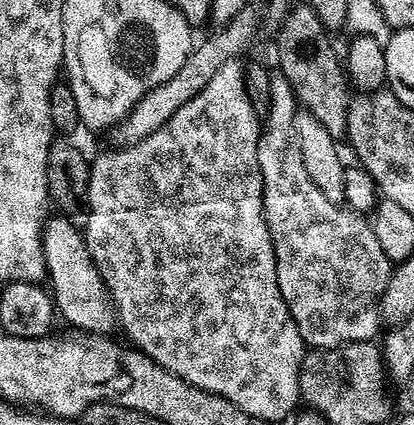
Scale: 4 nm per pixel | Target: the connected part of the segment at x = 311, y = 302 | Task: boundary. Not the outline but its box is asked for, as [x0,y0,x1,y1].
[257,72,393,348]

